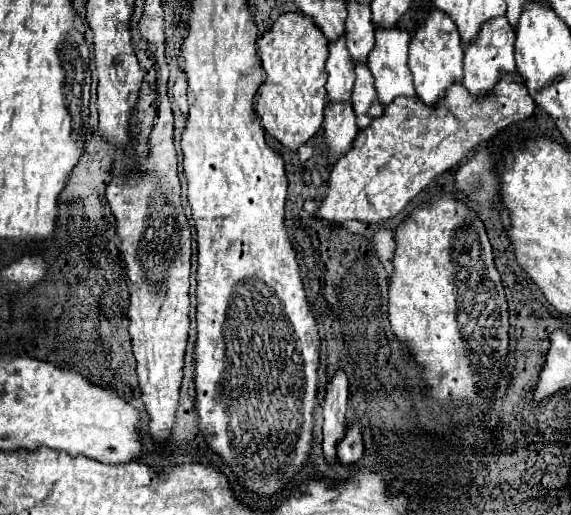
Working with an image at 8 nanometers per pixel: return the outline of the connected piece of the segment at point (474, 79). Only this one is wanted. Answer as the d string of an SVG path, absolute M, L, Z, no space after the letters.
M498 17L496 21L484 23L476 45L464 47L464 87L474 97L486 97L492 95L496 83L508 73L518 73L514 61L514 29L508 25L506 17Z

